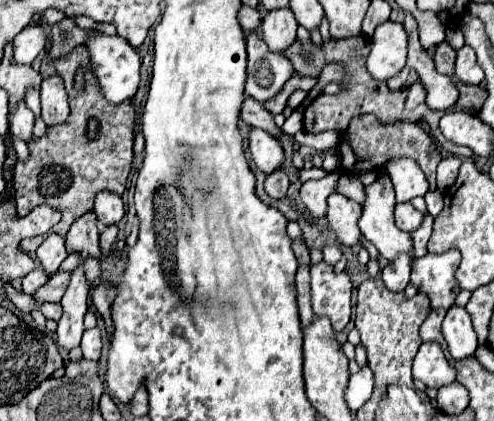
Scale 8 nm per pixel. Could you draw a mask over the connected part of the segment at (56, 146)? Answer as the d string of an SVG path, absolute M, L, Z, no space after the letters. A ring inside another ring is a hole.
M86 45L76 47L68 57L54 61L54 65L58 75L64 79L66 91L70 93L70 117L64 123L50 127L48 135L40 137L30 147L28 161L16 163L14 199L20 215L28 215L36 205L42 203L58 209L62 213L58 233L66 235L76 219L92 211L94 199L100 191L110 191L114 195L122 195L126 191L132 163L136 109L132 99L126 99L118 105L106 101L100 91L100 83L92 71L92 61ZM78 67L84 67L86 75L86 89L82 93L72 87L72 77Z

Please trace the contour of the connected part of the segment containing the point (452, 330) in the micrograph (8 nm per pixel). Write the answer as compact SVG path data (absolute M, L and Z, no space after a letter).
M452 305L448 309L446 319L442 323L442 333L446 337L446 343L448 343L454 359L474 355L474 351L478 347L478 339L476 339L476 331L472 327L472 317L464 307Z

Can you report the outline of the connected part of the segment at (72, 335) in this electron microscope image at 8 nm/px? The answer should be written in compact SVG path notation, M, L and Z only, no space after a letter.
M76 269L72 273L72 279L68 283L68 289L60 301L64 313L58 321L58 345L66 351L72 351L74 347L80 347L80 339L84 333L84 315L88 305L88 281L84 279L82 269Z

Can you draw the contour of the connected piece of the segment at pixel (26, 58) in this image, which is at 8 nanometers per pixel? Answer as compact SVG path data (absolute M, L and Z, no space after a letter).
M28 25L22 29L12 43L12 63L16 65L32 65L38 53L46 47L46 33L40 25Z

